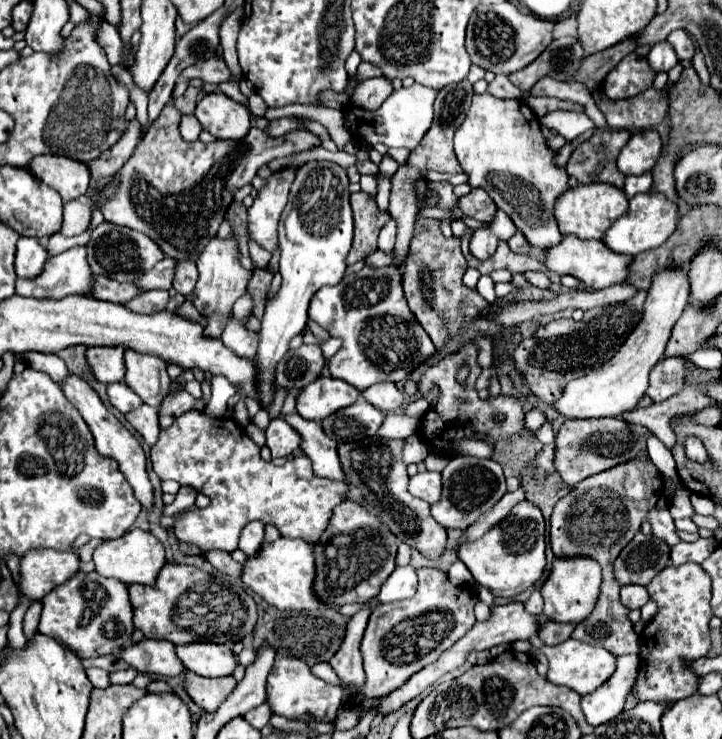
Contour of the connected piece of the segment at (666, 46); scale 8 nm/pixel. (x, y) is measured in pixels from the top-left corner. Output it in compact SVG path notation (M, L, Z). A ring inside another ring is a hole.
M667 40L657 42L655 46L651 46L649 64L653 66L655 72L669 72L677 64L677 56L675 56L673 46Z

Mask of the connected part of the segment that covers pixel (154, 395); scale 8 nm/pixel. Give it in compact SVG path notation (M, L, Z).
M125 350L125 384L133 388L139 398L149 406L159 406L161 398L171 386L171 378L167 376L167 364L159 358L137 354L135 350Z

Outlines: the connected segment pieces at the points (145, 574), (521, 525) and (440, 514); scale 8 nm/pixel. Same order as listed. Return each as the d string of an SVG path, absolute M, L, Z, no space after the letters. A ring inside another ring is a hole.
M135 528L117 540L109 540L97 546L93 552L93 562L95 562L95 572L105 578L117 578L127 586L129 584L153 586L159 570L167 564L167 558L165 558L163 544L153 534L149 534L147 530Z
M521 502L521 506L513 508L513 514L497 526L497 530L489 530L485 538L477 542L467 542L459 546L459 560L465 562L475 582L487 588L493 596L513 598L527 588L535 586L543 576L547 566L545 560L545 518L541 510L531 502Z
M453 456L445 466L443 474L443 494L437 506L431 506L431 516L445 528L465 528L475 522L489 506L499 502L505 494L505 476L497 462L483 460L475 456Z

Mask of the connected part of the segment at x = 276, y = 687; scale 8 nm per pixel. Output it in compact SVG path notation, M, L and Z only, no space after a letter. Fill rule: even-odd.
M285 656L275 658L275 668L271 668L269 678L267 678L267 694L269 694L269 706L275 714L281 714L287 718L311 714L317 722L333 720L337 714L337 708L341 706L341 700L345 696L343 688L331 686L331 684L319 680L317 676L313 676L309 666L303 660L285 658Z

